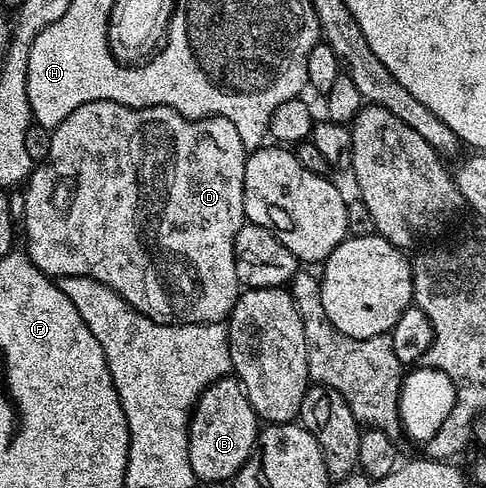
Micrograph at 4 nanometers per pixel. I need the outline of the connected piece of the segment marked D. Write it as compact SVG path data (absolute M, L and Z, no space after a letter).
M98 99L95 103L83 103L83 107L75 107L75 111L71 111L71 115L67 115L67 119L63 119L63 123L59 123L51 130L49 134L51 139L51 147L47 151L44 161L40 162L34 168L33 172L27 178L25 189L25 245L27 256L35 267L39 267L50 277L56 279L59 277L90 277L99 283L103 283L107 287L111 287L116 293L125 300L128 305L134 305L143 315L147 315L147 319L151 319L155 323L163 323L164 325L203 325L206 323L221 323L228 318L233 312L233 305L239 296L239 282L235 275L235 235L239 235L239 227L246 224L245 219L245 200L243 199L243 179L245 178L245 159L247 150L243 139L239 139L239 131L235 131L235 123L231 123L222 117L199 117L191 118L179 115L179 111L175 111L166 105L152 105L151 107L131 107L123 103L115 103L114 101L103 101Z

